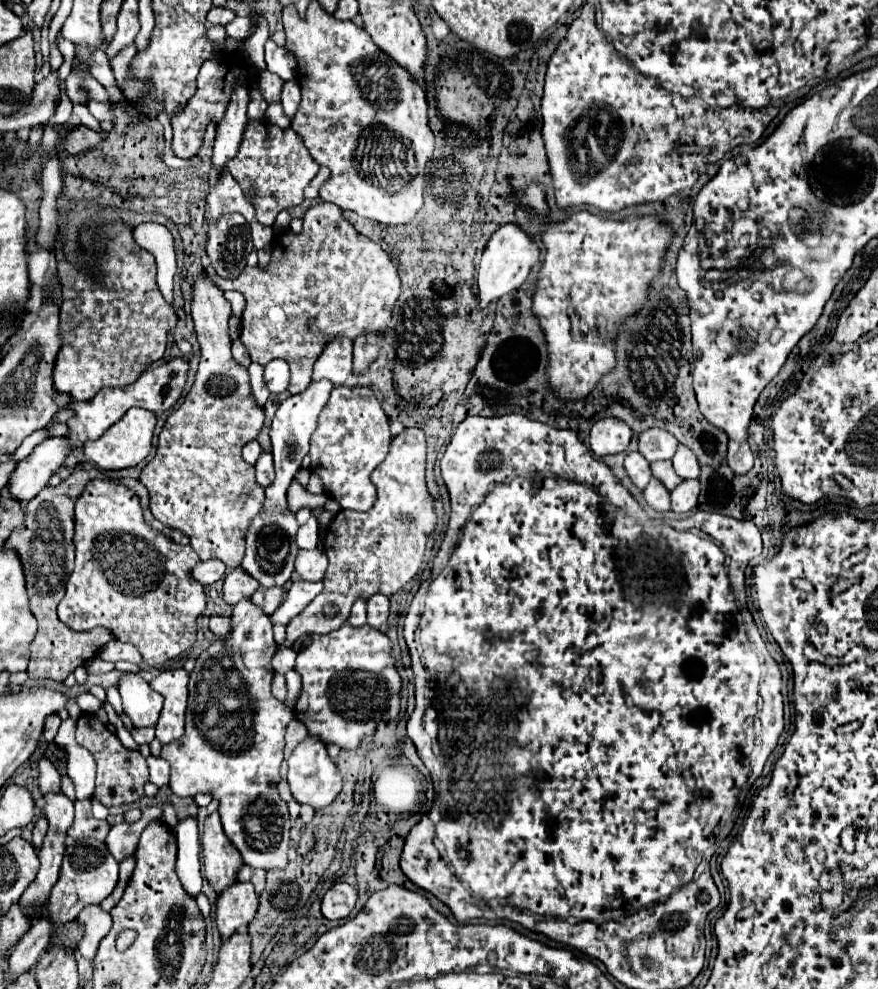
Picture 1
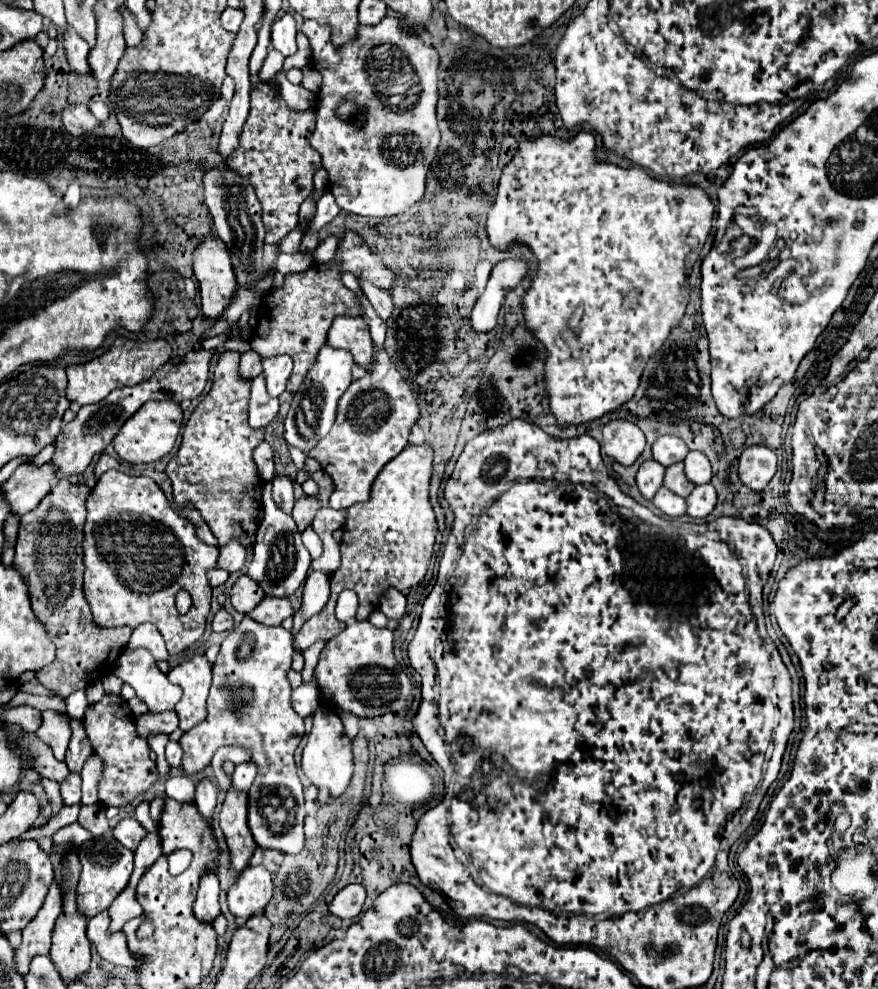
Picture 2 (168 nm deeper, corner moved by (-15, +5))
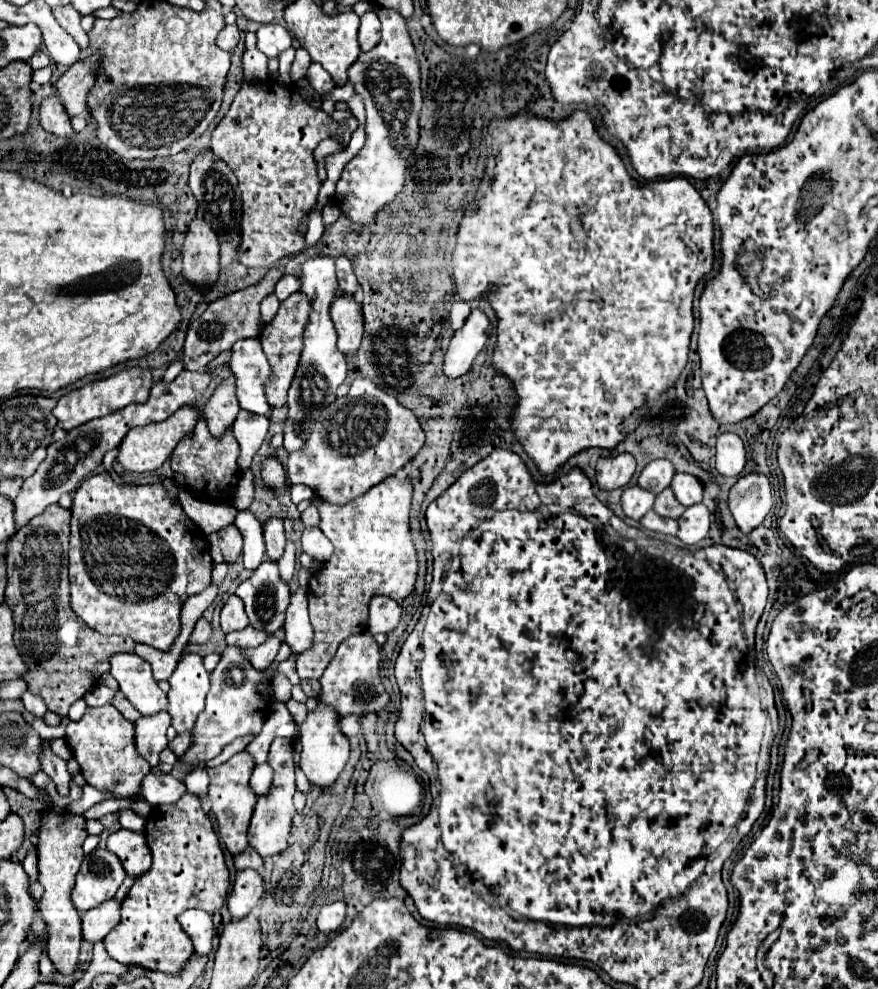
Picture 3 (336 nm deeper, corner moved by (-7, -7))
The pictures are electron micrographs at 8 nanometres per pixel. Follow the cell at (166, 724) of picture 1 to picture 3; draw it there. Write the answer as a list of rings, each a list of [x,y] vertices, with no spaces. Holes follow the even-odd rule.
[[[182,656],[168,682],[168,714],[172,716],[172,726],[176,732],[186,732],[194,728],[198,714],[204,710],[204,698],[210,688],[210,678],[202,664],[202,656]]]

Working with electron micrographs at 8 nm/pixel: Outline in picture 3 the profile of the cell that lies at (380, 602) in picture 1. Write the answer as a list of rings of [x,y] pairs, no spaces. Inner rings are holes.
[[[376,596],[370,600],[370,620],[368,620],[368,632],[370,634],[388,634],[392,632],[400,622],[402,608],[398,602],[394,602],[388,596]]]

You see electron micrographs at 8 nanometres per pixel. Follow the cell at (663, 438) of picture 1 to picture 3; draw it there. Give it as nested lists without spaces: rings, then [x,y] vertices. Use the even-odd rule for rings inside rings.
[[[652,460],[638,476],[638,486],[650,490],[652,494],[660,494],[670,486],[674,476],[674,468],[668,460]]]

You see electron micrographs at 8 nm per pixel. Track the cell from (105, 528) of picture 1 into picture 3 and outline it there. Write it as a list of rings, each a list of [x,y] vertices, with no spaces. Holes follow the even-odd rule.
[[[108,472],[96,474],[86,478],[80,488],[74,492],[72,498],[72,522],[70,522],[70,606],[76,612],[78,618],[84,620],[86,626],[90,626],[92,630],[100,632],[100,634],[124,634],[130,636],[134,642],[140,644],[148,644],[152,648],[158,650],[168,650],[174,642],[174,638],[180,634],[180,608],[182,608],[182,598],[188,598],[188,594],[198,594],[202,592],[210,582],[212,582],[212,558],[210,558],[210,544],[208,544],[208,536],[184,514],[180,500],[172,500],[172,496],[168,496],[168,492],[164,492],[164,484],[156,482],[156,484],[128,484],[128,486],[120,486],[112,480],[112,476]]]

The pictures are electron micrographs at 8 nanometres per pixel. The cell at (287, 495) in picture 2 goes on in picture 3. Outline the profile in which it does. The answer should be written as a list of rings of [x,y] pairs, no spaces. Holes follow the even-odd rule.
[[[270,518],[264,526],[264,540],[266,540],[266,558],[272,562],[278,562],[286,546],[284,522],[278,518]]]

